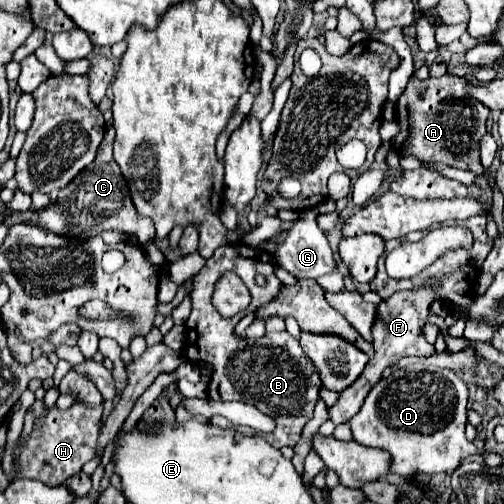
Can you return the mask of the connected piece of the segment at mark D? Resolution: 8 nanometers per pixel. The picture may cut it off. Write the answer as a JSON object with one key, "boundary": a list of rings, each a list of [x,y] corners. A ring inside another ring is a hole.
{"boundary":[[[416,362],[406,368],[394,368],[388,378],[382,378],[366,396],[360,412],[348,422],[352,426],[354,440],[364,446],[378,446],[392,454],[392,472],[410,476],[416,470],[426,474],[442,474],[452,472],[460,466],[460,462],[472,454],[476,454],[476,446],[466,440],[466,402],[468,402],[468,386],[464,382],[456,382],[452,370],[442,370],[432,364]]]}

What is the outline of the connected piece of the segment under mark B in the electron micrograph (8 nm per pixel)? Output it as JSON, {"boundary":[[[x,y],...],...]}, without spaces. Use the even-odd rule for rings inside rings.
{"boundary":[[[244,242],[226,244],[226,246],[218,248],[218,250],[214,252],[214,256],[212,256],[210,260],[206,260],[204,268],[192,278],[192,292],[190,292],[190,298],[192,298],[192,316],[190,316],[188,322],[186,322],[186,336],[188,336],[188,338],[186,338],[186,344],[188,344],[188,346],[184,346],[184,350],[190,348],[190,350],[196,350],[196,352],[198,352],[196,358],[188,358],[190,362],[194,362],[194,364],[198,364],[198,362],[210,362],[210,364],[214,366],[212,380],[210,380],[210,384],[208,384],[208,398],[214,400],[214,402],[216,402],[216,400],[218,400],[218,402],[240,400],[240,402],[246,402],[246,404],[256,406],[260,412],[266,412],[270,418],[274,418],[276,428],[274,428],[274,432],[264,434],[264,438],[266,438],[266,442],[270,442],[274,448],[282,448],[282,446],[294,446],[294,444],[298,442],[302,428],[306,426],[306,422],[308,422],[308,420],[312,418],[312,414],[314,414],[314,404],[316,404],[318,392],[320,392],[320,388],[322,388],[322,380],[320,380],[320,376],[318,376],[318,370],[316,370],[316,376],[312,376],[312,372],[314,372],[312,360],[304,356],[302,346],[300,346],[298,340],[292,338],[290,334],[284,334],[284,332],[282,332],[282,334],[266,334],[264,338],[260,338],[260,340],[256,340],[256,342],[252,342],[252,340],[238,340],[238,338],[234,336],[234,326],[242,320],[242,316],[246,316],[248,312],[254,312],[258,306],[270,302],[272,298],[278,296],[278,292],[280,292],[280,288],[282,288],[282,282],[280,282],[278,276],[274,274],[274,266],[276,266],[276,262],[272,262],[272,254],[270,254],[270,252],[266,252],[266,250],[262,250],[262,248],[256,250],[256,248],[252,248],[252,246],[246,246]],[[226,270],[238,270],[238,276],[244,280],[244,284],[248,286],[248,290],[250,290],[250,294],[252,294],[252,298],[254,298],[252,304],[250,304],[250,308],[248,308],[246,312],[240,312],[240,314],[236,314],[234,318],[228,318],[228,320],[222,318],[222,316],[216,312],[216,308],[212,306],[212,302],[210,302],[214,284],[216,284],[216,280],[218,280]],[[258,272],[268,278],[268,286],[266,286],[266,288],[256,286],[254,276],[256,276]]]}

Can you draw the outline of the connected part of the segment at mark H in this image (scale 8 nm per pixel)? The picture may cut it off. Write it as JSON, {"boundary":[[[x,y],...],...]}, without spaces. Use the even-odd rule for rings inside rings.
{"boundary":[[[34,402],[34,414],[42,416],[46,414],[46,422],[42,430],[32,432],[32,438],[26,442],[26,446],[16,448],[16,456],[20,456],[22,472],[16,470],[16,478],[22,474],[24,478],[36,478],[48,486],[64,484],[68,478],[80,472],[82,464],[92,460],[96,456],[96,442],[100,432],[100,418],[102,418],[102,406],[88,408],[80,402],[74,402],[68,410],[52,408],[50,412],[44,410],[44,402]]]}

